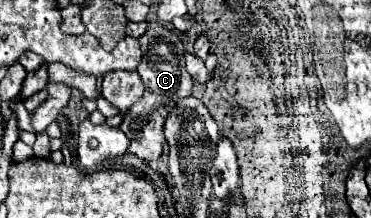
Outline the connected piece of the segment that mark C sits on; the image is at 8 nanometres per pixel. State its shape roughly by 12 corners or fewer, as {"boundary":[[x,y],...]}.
{"boundary":[[178,34],[140,38],[144,94],[124,112],[128,152],[160,162],[164,120],[194,82]]}

